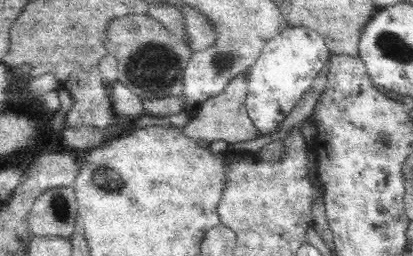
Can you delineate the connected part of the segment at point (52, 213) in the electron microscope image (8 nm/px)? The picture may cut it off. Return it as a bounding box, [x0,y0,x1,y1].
[29,185,78,236]

